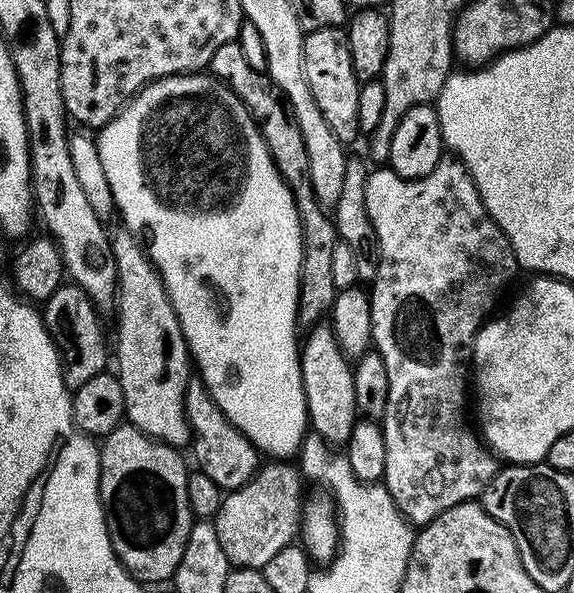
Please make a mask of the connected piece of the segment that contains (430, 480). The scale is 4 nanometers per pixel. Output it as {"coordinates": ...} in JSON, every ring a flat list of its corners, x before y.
{"coordinates":[[443,157,428,173,419,179,405,179,400,177,389,166,382,165,371,170,366,176,364,185,364,205,368,205,368,217,372,221,372,229,376,233,378,246,378,273,369,288,370,296,370,333,374,339,373,350,382,356,384,368,387,369,388,389,384,422,381,429,384,439,384,467,381,482,385,484,388,493,394,499,396,506,414,525,425,525,440,513,452,509,457,503,469,500,471,497,481,496,485,486,496,474,496,459,489,450,474,451,474,435,466,428,466,383,468,387,468,364,472,359,474,338,483,323,491,318,494,306,502,295,502,290,514,279,514,271,519,270,518,260,514,258,514,250,510,247,508,237,492,221,488,209,484,209,484,201,472,181,470,171,461,161,454,157]]}

